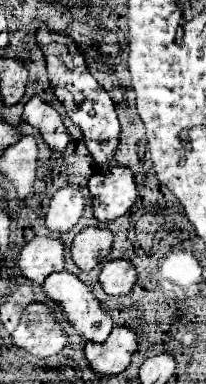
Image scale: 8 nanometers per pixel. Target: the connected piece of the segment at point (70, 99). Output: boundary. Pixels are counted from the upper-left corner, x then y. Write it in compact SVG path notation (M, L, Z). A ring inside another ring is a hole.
M42 25L42 29L38 29L36 33L36 41L46 55L48 75L50 75L50 83L54 85L54 93L64 103L68 117L80 125L84 133L84 143L92 159L102 167L112 167L116 149L120 145L120 125L114 111L114 101L88 71L86 59L72 37L66 37L66 33L54 33L46 29L46 25Z

